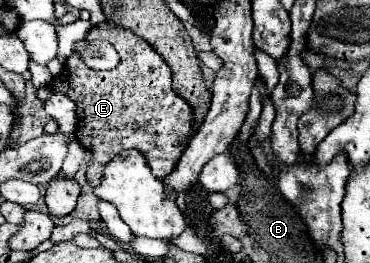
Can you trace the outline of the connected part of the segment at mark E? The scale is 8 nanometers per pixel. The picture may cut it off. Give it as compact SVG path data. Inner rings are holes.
M108 21L94 25L88 31L86 39L106 39L108 43L112 43L116 47L116 51L120 53L120 65L114 67L112 71L94 71L80 59L80 53L74 51L66 59L62 73L52 77L52 81L46 87L36 89L36 97L40 97L40 101L46 103L52 93L64 93L76 103L76 109L78 109L76 139L92 153L92 161L86 169L86 181L90 187L96 187L100 183L100 173L102 173L104 165L116 153L126 151L126 149L138 149L146 157L146 163L152 169L154 177L164 179L166 175L172 173L172 169L180 161L180 157L192 137L192 123L194 123L192 107L180 95L176 95L170 87L170 67L156 53L156 49L152 49L150 43L136 37L130 29L124 29L124 27L108 23Z

